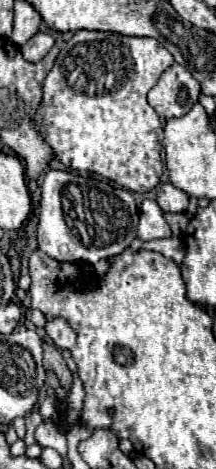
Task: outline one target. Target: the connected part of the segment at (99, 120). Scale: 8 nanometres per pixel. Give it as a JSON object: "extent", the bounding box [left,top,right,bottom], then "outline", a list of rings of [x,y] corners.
{"extent":[35,31,173,193],"outline":[[[77,31],[61,47],[53,69],[43,81],[43,101],[35,115],[43,139],[51,145],[61,163],[73,171],[99,173],[135,193],[151,191],[163,173],[163,119],[147,103],[147,93],[169,65],[173,65],[173,55],[169,55],[157,39],[125,37],[103,31]]]}

